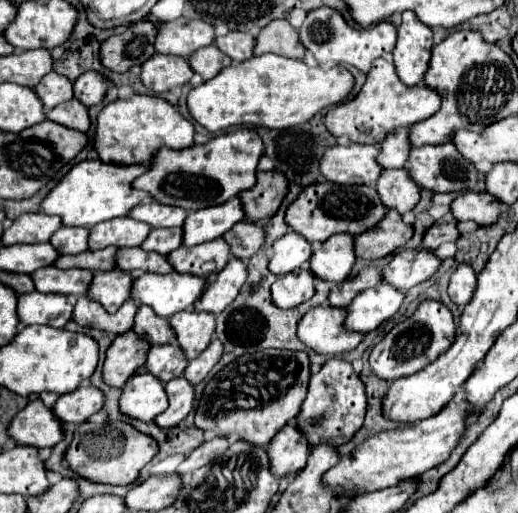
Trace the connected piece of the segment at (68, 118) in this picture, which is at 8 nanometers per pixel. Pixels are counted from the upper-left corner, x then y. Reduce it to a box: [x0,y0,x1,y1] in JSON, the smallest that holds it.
[46,99,90,133]

